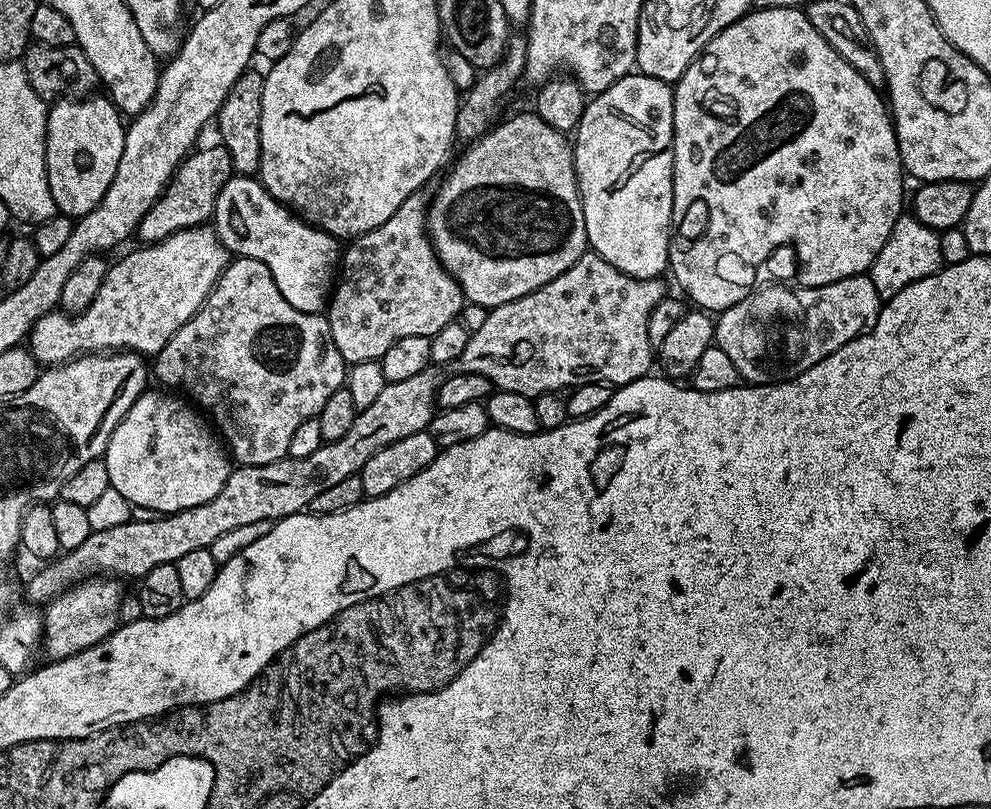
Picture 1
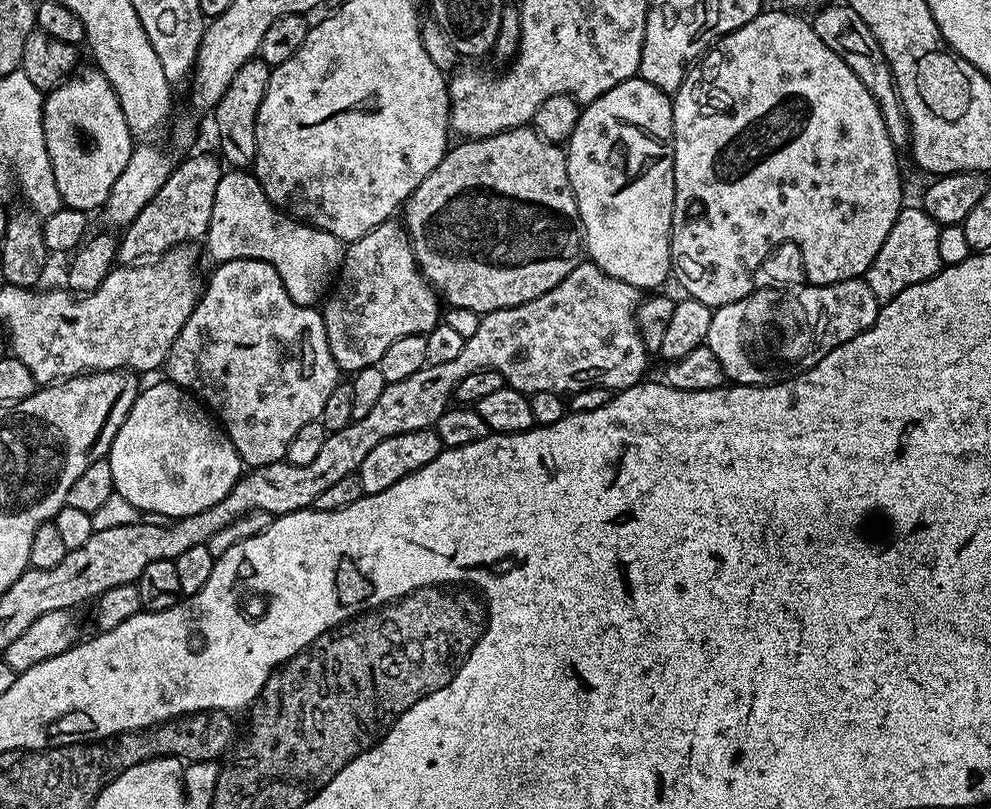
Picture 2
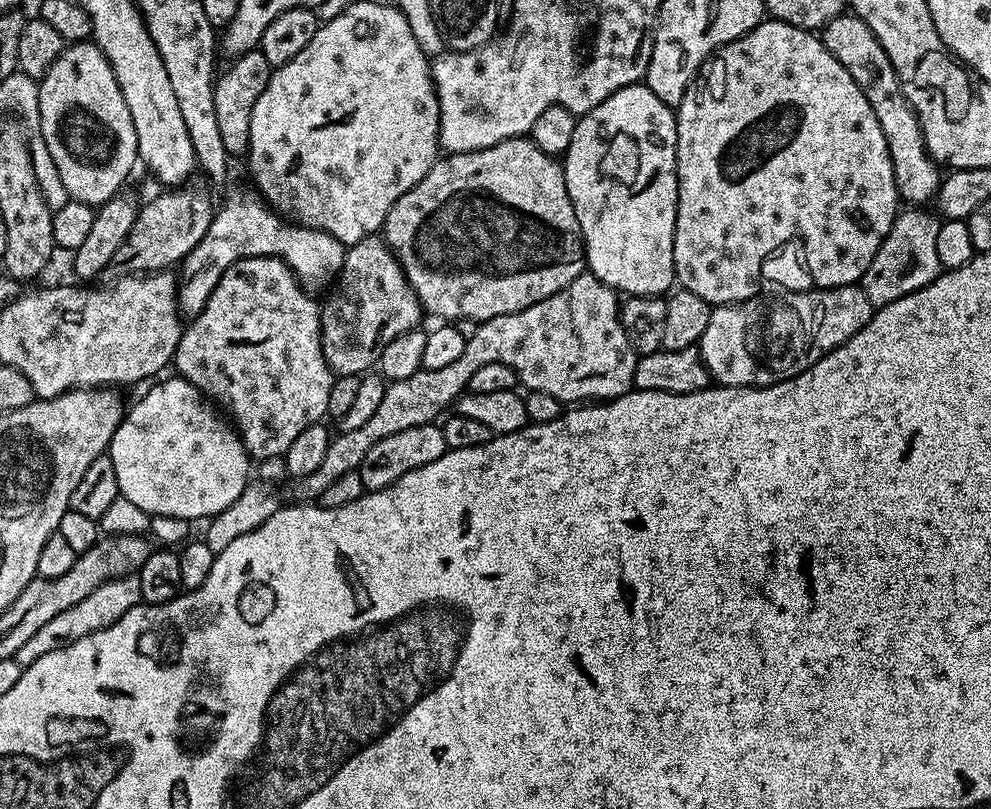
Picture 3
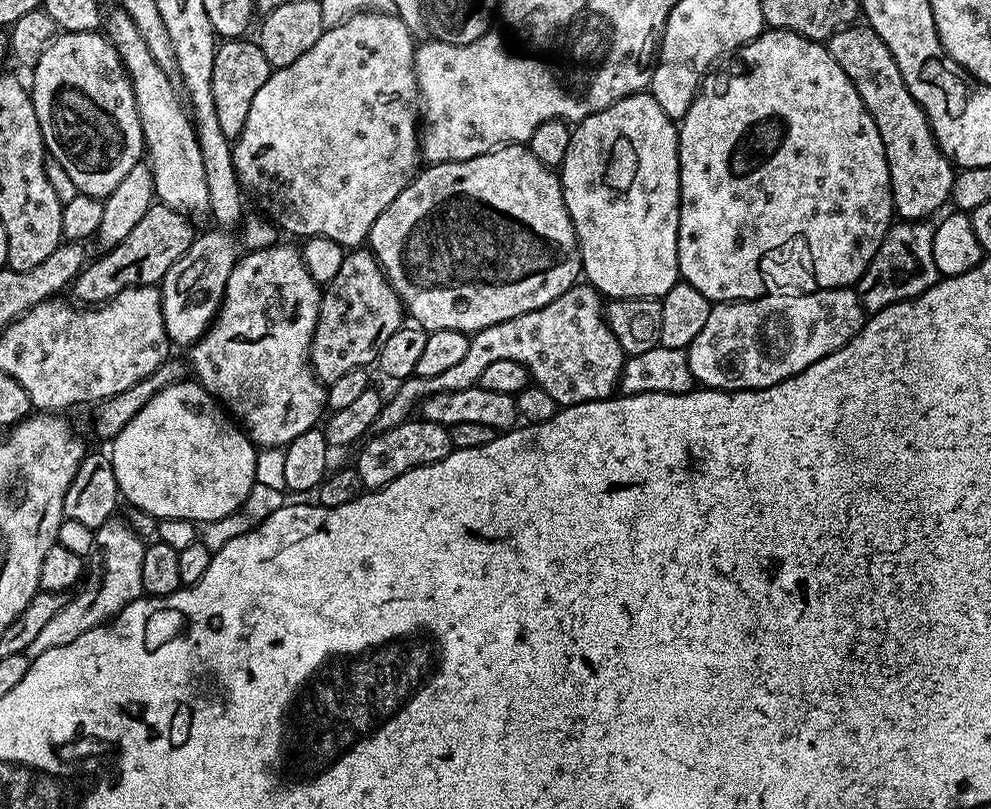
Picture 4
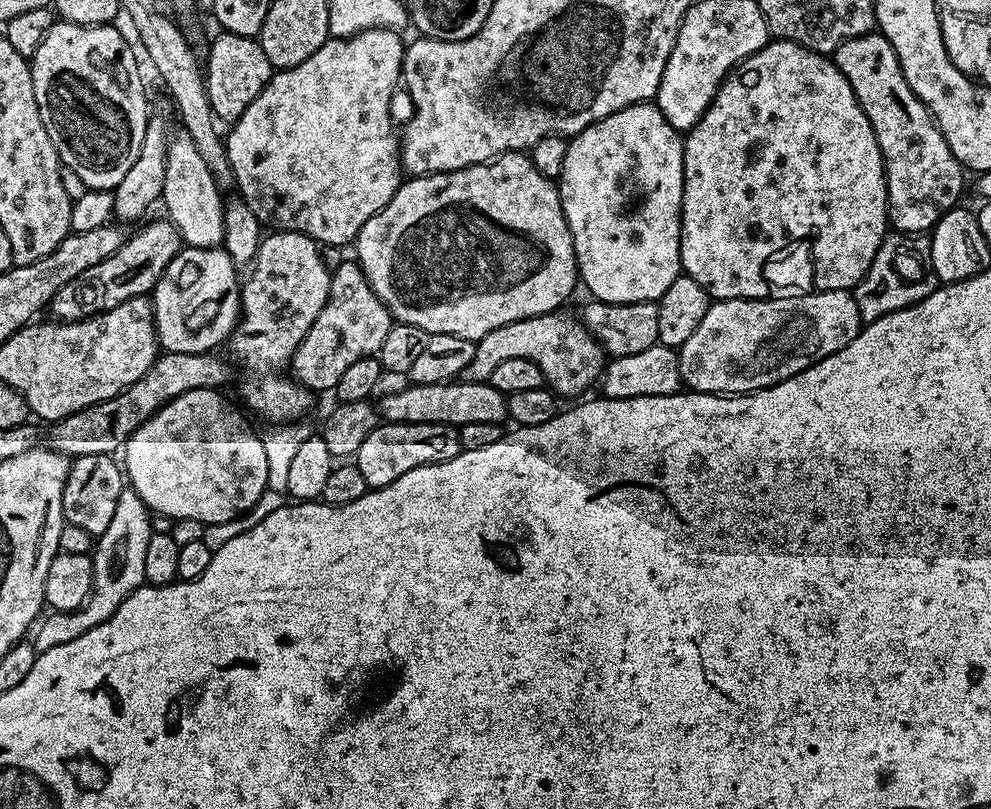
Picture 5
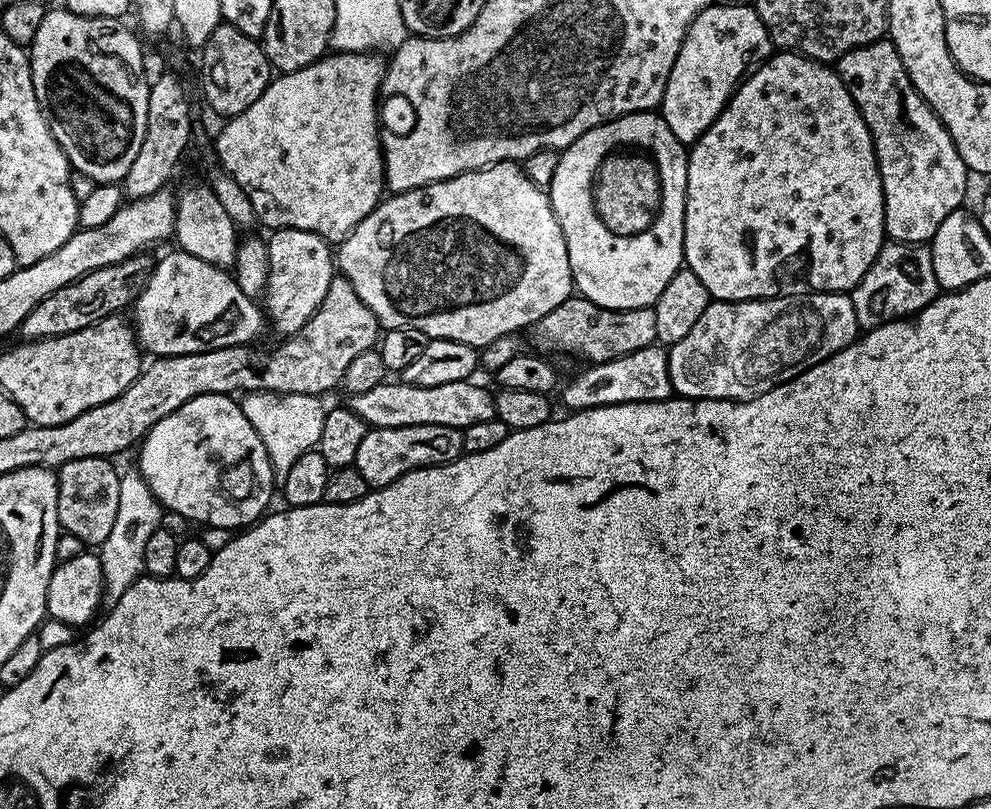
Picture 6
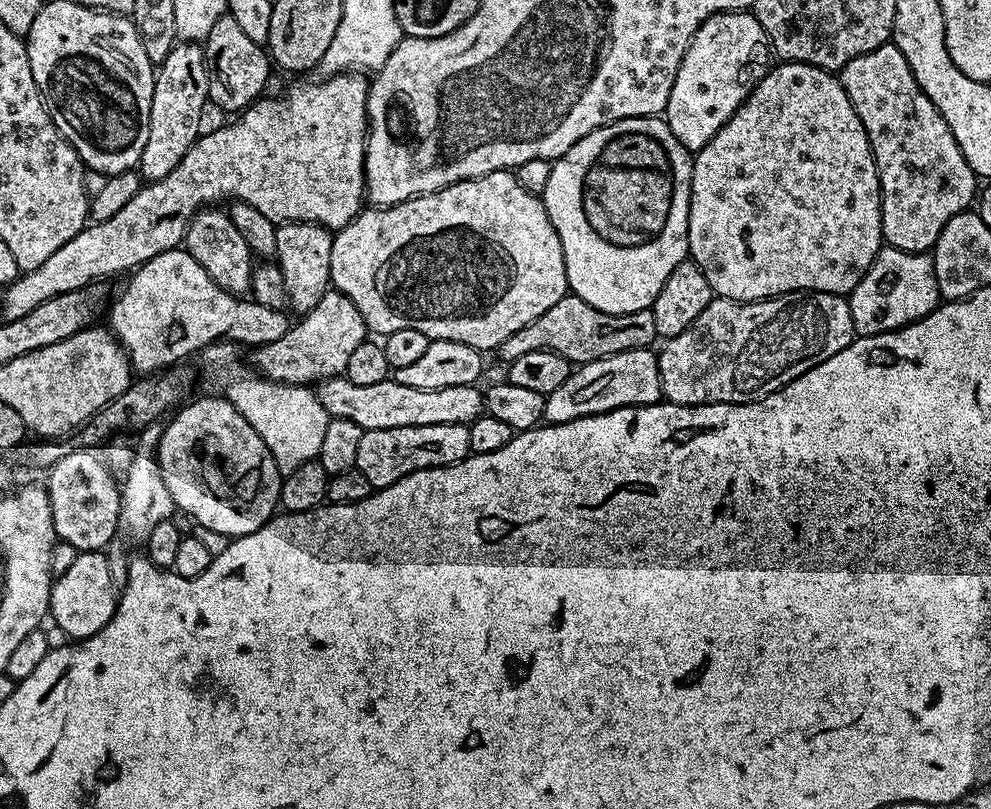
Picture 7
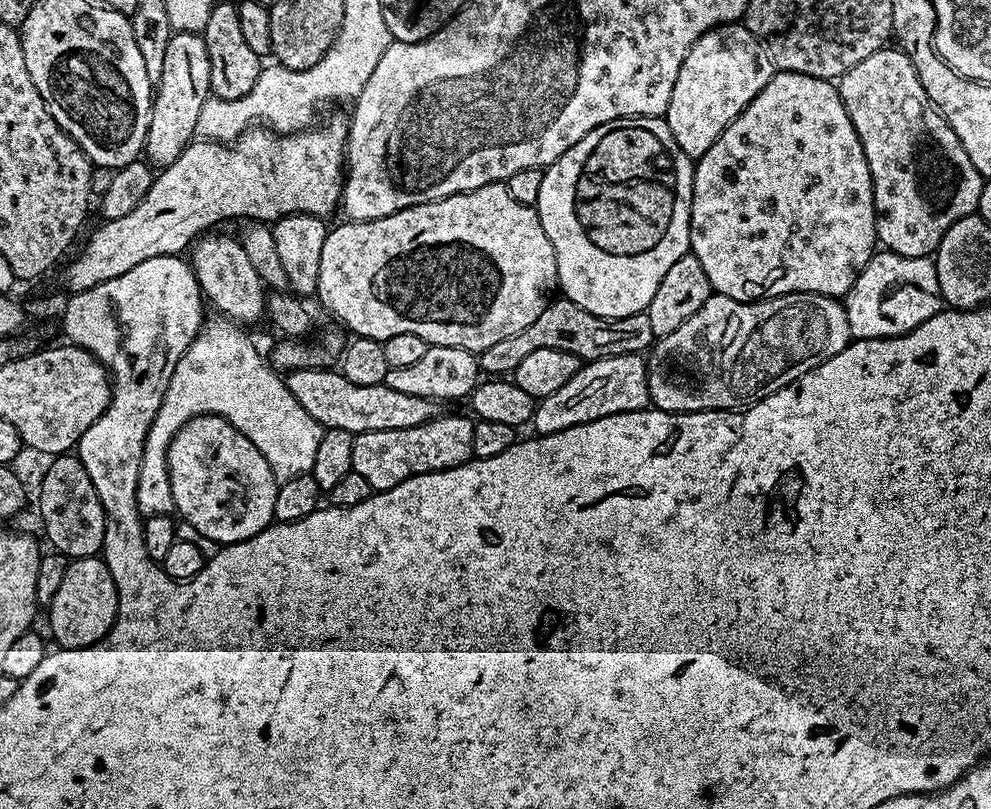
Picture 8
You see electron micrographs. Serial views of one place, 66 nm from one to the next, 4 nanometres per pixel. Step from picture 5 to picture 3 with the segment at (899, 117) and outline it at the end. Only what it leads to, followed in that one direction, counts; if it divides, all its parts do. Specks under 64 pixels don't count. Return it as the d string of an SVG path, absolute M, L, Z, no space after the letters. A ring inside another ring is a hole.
M841 14L831 20L822 29L822 39L826 50L830 50L830 54L834 54L834 58L838 58L842 66L846 66L846 70L850 70L850 78L854 78L862 94L866 94L866 102L870 102L870 110L874 110L874 118L878 118L882 134L886 134L886 146L890 150L890 162L894 166L897 197L908 206L927 205L927 200L929 203L940 188L942 172L926 150L920 120L904 97L898 74L886 50L882 50L882 42L874 38L870 26L866 26L866 22L862 22L862 18L855 14Z

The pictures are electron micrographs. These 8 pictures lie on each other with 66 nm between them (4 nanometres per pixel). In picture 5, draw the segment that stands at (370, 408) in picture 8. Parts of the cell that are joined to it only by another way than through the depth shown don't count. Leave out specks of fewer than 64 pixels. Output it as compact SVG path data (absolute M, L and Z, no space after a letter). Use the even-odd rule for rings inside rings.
M463 378L446 384L413 384L401 392L392 392L384 401L379 401L378 411L389 424L449 424L455 428L466 426L466 422L494 422L504 424L508 420L508 398L503 392L494 390L487 382L479 384Z

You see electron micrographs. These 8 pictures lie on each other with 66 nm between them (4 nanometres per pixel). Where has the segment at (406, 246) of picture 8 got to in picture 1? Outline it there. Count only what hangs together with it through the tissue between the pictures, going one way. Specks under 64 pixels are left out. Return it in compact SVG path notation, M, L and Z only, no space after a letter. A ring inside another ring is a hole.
M535 111L520 112L517 116L501 119L479 140L473 140L467 145L468 148L456 160L456 165L452 169L447 169L448 177L440 184L440 189L436 192L436 197L431 197L428 206L428 223L426 231L429 240L432 241L432 248L436 252L440 265L443 266L460 283L460 288L464 291L464 299L468 304L477 304L489 310L502 306L506 302L514 302L558 278L578 258L582 258L584 253L589 251L590 245L586 234L586 222L582 214L582 202L580 201L580 188L576 185L576 157L573 145L569 137L563 132L554 130L554 126L542 122L542 118L536 116Z

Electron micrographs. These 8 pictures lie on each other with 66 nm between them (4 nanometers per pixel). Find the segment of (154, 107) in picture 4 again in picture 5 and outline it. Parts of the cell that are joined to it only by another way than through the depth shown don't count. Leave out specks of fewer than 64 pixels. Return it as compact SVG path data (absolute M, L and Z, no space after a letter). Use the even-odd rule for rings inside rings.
M180 130L168 142L168 161L166 162L166 182L162 208L166 211L167 219L180 231L181 241L189 248L218 248L224 242L224 210L225 201L218 185L210 174L210 166L198 154L198 146Z

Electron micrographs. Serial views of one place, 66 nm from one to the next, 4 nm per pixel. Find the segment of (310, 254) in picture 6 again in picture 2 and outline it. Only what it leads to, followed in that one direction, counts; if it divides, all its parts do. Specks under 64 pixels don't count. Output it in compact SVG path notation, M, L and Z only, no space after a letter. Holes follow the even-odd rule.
M225 260L217 263L215 267L208 284L206 280L203 285L202 295L197 299L190 318L186 318L186 326L182 326L178 338L174 338L174 346L170 346L170 354L166 361L167 379L202 401L204 407L210 410L211 415L224 429L230 442L234 442L234 450L238 450L241 461L249 469L279 464L284 460L286 446L290 446L290 438L294 438L294 434L298 434L298 430L302 430L306 422L319 420L322 406L326 406L326 398L330 398L330 390L334 390L336 385L341 383L342 373L334 362L334 354L330 354L330 346L326 342L323 315L315 307L295 304L281 284L280 275L278 270L274 270L274 266L261 260Z

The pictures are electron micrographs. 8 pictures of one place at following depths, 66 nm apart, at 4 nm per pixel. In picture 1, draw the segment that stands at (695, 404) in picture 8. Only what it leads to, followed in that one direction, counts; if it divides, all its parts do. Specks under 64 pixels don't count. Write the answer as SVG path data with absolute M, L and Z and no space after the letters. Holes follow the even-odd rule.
M871 275L851 276L826 286L806 288L795 286L760 286L748 293L742 302L719 313L714 320L714 344L734 362L741 381L749 385L778 384L782 380L794 380L798 374L810 370L822 362L834 350L846 346L854 338L874 326L882 307L882 297L874 286Z

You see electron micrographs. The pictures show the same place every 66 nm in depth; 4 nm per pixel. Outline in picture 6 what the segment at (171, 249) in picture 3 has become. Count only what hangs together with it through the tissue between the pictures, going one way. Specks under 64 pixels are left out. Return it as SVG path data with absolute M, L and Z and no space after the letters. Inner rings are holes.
M137 254L126 258L117 264L102 266L98 270L90 270L82 278L78 278L72 284L67 284L62 290L54 290L50 298L42 298L30 314L20 323L18 336L21 341L45 340L51 336L62 334L74 334L103 316L117 315L121 310L133 303L139 296L141 288L150 278L154 267L153 257L148 254Z

